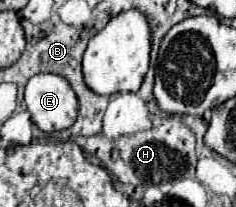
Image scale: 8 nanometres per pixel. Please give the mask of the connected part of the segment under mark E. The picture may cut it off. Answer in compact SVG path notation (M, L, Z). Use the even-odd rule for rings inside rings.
M41 73L29 79L25 87L25 105L27 111L31 113L31 121L41 129L41 131L61 131L73 125L77 117L77 95L69 87L69 81L57 73Z

